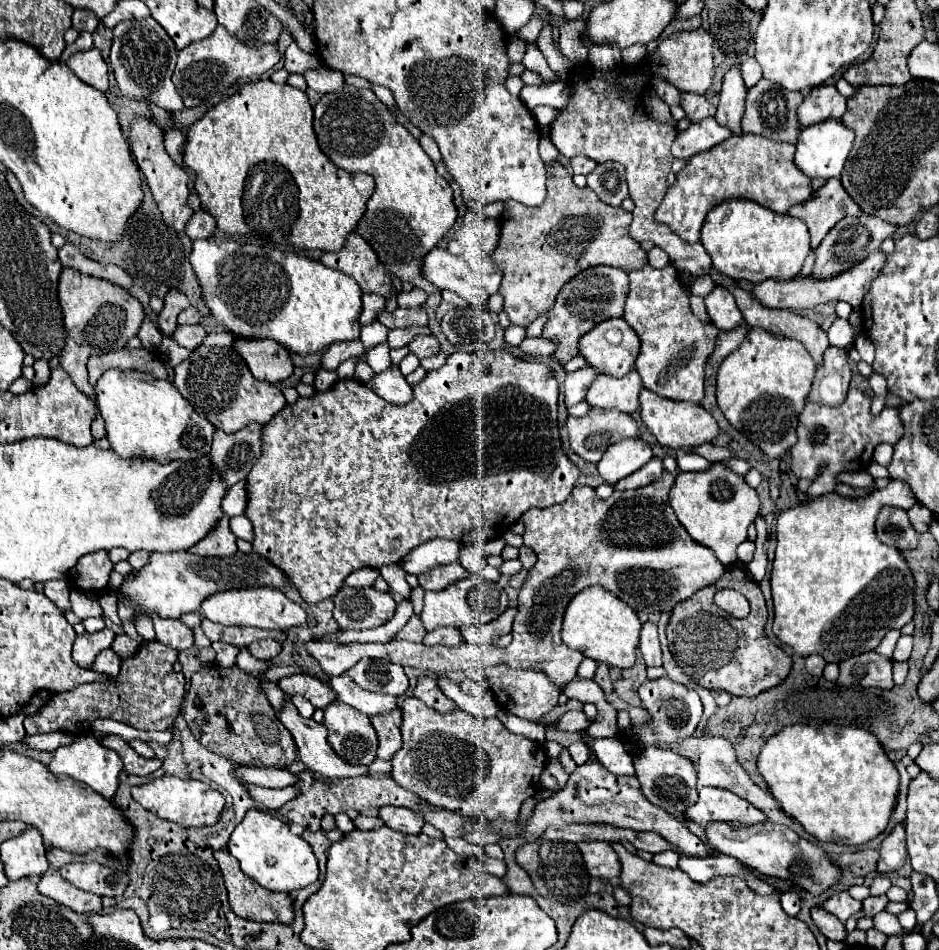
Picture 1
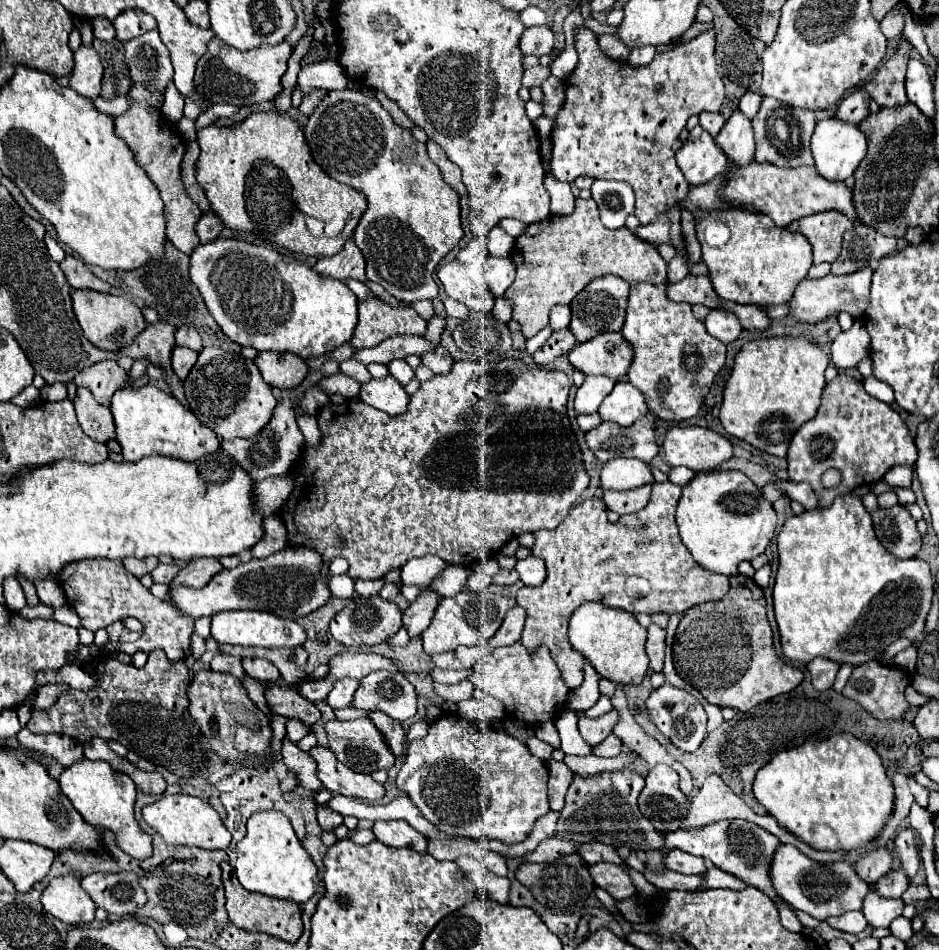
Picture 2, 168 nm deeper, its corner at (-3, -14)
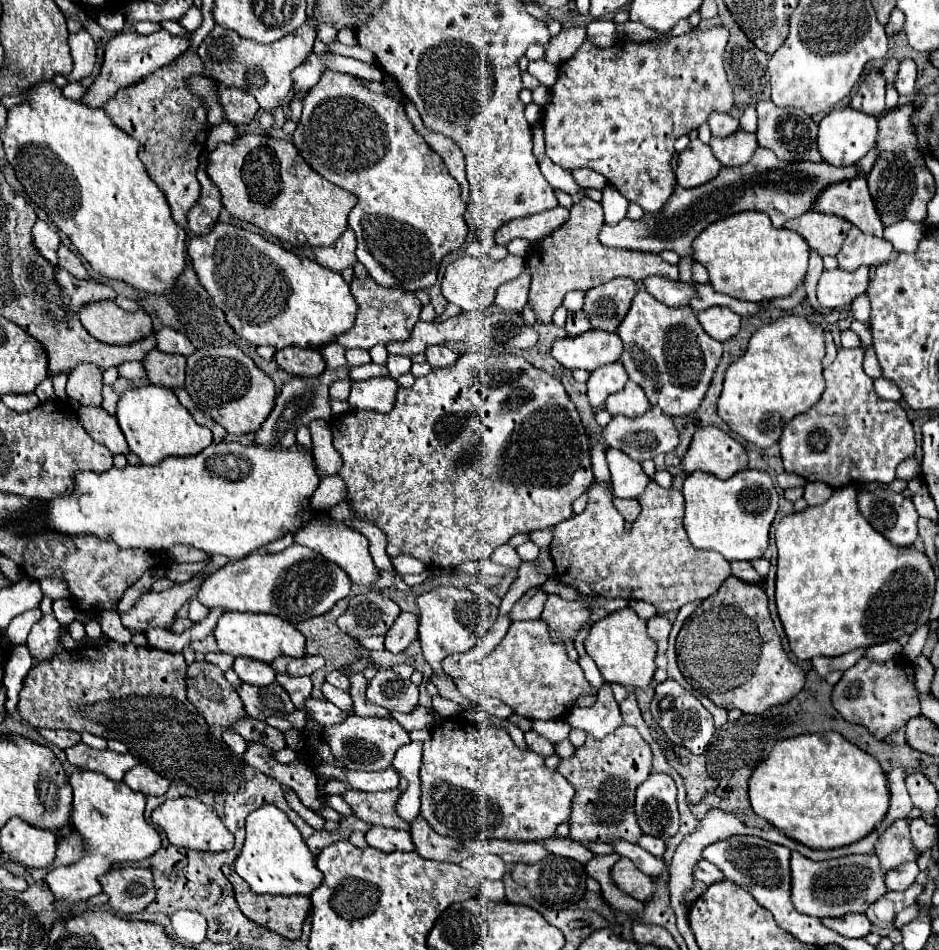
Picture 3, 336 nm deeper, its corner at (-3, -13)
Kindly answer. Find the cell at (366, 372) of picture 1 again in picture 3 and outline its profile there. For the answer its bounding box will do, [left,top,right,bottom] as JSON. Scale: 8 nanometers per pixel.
[345,349,371,367]

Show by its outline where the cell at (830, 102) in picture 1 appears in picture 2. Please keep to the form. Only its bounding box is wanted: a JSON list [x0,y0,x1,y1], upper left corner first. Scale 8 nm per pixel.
[837,88,871,122]

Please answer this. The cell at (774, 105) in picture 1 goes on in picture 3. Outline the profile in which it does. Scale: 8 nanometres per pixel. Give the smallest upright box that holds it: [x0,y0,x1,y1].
[757,101,819,163]

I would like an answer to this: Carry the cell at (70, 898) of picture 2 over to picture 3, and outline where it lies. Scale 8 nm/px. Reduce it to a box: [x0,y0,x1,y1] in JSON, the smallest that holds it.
[45,769,161,911]

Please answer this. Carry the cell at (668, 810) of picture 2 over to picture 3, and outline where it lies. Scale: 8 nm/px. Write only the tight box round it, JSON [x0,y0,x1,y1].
[635,773,679,837]

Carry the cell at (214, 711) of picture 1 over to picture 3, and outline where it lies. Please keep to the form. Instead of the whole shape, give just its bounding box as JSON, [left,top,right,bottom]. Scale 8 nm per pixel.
[187,661,247,729]

